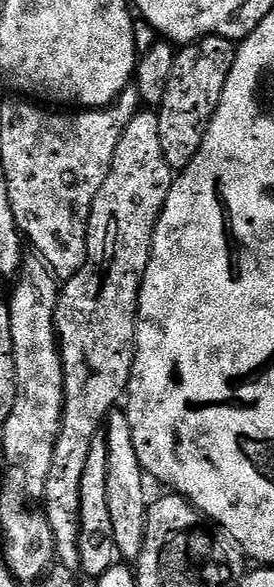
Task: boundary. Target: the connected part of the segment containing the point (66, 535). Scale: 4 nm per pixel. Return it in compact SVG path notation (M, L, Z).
M138 111L133 116L131 123L123 131L119 139L119 147L115 147L115 159L111 163L111 171L107 171L107 179L103 179L103 187L99 187L99 195L95 195L95 203L91 207L89 216L89 234L87 235L87 255L83 267L73 277L68 278L60 286L55 311L55 327L57 328L57 340L61 347L61 362L63 363L63 379L65 380L65 406L61 416L61 430L55 443L55 451L51 459L51 471L45 480L45 495L43 498L43 512L49 520L49 526L53 532L57 551L55 554L58 562L62 561L64 568L69 571L81 569L79 557L79 482L83 479L83 467L87 463L87 454L91 451L91 443L97 433L102 432L103 426L110 413L114 412L117 400L126 396L129 387L129 376L133 374L133 360L137 354L137 300L141 294L141 278L144 277L149 266L149 256L153 250L153 236L157 230L157 221L161 218L163 207L167 203L167 195L171 191L175 180L174 170L170 169L167 159L163 155L163 143L159 143L159 119L156 112Z

